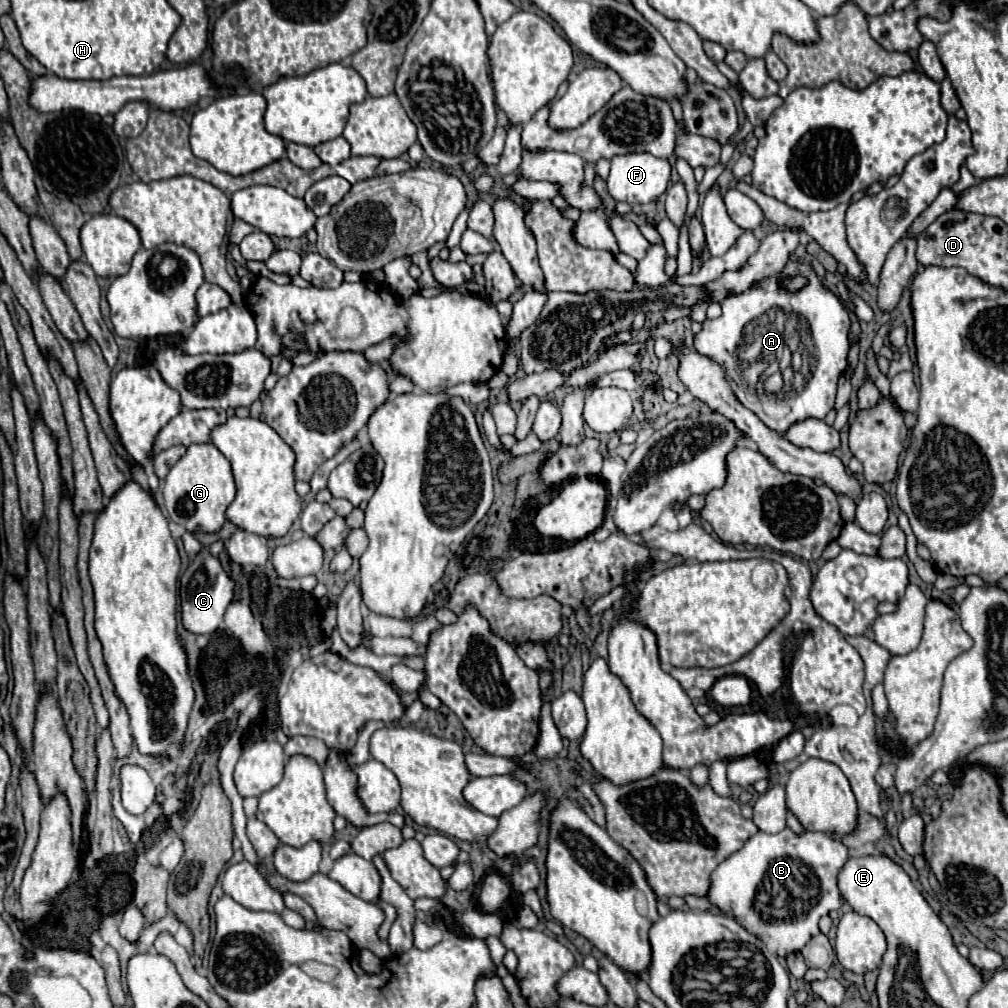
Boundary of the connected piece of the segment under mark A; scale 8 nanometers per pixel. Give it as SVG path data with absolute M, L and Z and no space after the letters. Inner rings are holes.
M790 261L780 275L772 275L760 281L756 289L722 301L722 315L718 319L706 319L702 325L702 331L694 337L694 349L702 355L710 355L710 359L726 371L726 379L738 401L754 411L770 429L784 433L794 423L808 417L824 419L834 407L836 383L846 369L846 355L850 349L850 315L844 303L822 285L808 263ZM794 275L806 275L808 285L790 295L778 287L778 279Z

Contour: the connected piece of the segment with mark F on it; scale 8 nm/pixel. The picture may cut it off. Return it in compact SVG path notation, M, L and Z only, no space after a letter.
M628 153L628 155L612 157L610 175L606 179L608 193L616 201L626 201L626 203L648 203L656 199L666 191L668 181L670 181L670 163L650 153Z

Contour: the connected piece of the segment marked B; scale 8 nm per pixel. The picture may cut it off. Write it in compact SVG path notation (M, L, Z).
M788 827L776 835L758 831L752 835L746 845L722 861L710 875L708 901L726 915L732 915L748 933L756 935L772 953L786 957L790 953L802 951L802 947L818 931L818 921L822 915L828 915L832 909L840 909L840 891L838 891L838 871L848 859L846 847L826 833L804 833L794 835Z

